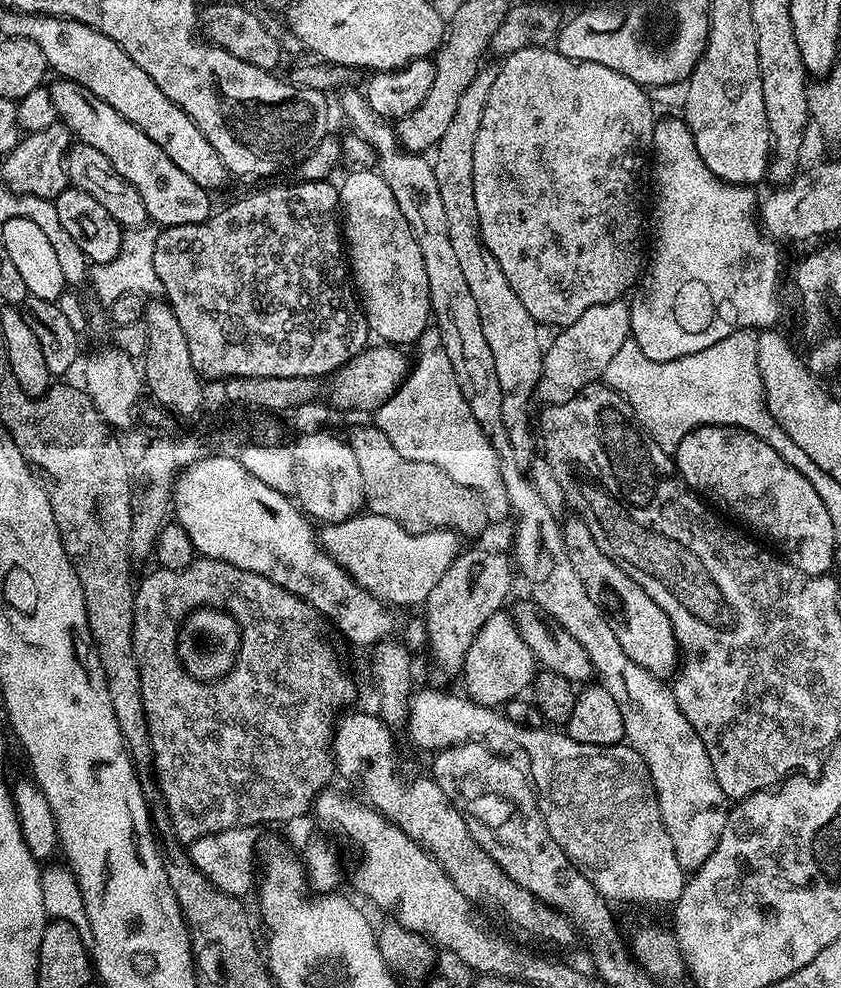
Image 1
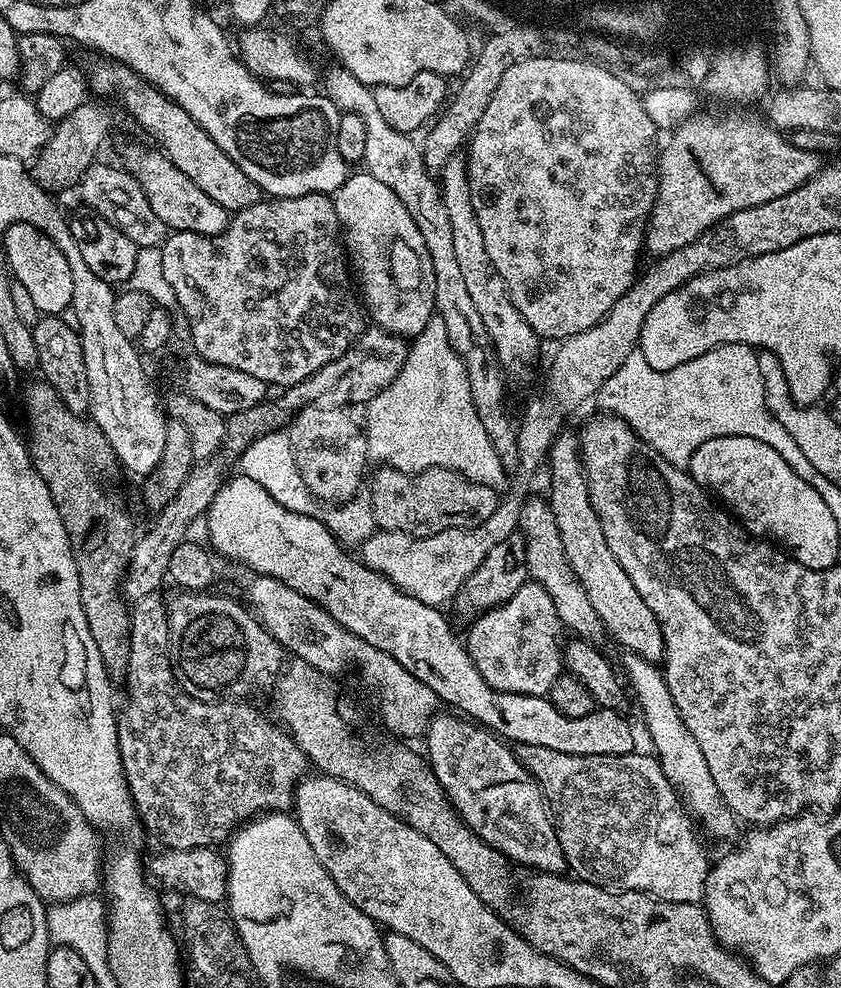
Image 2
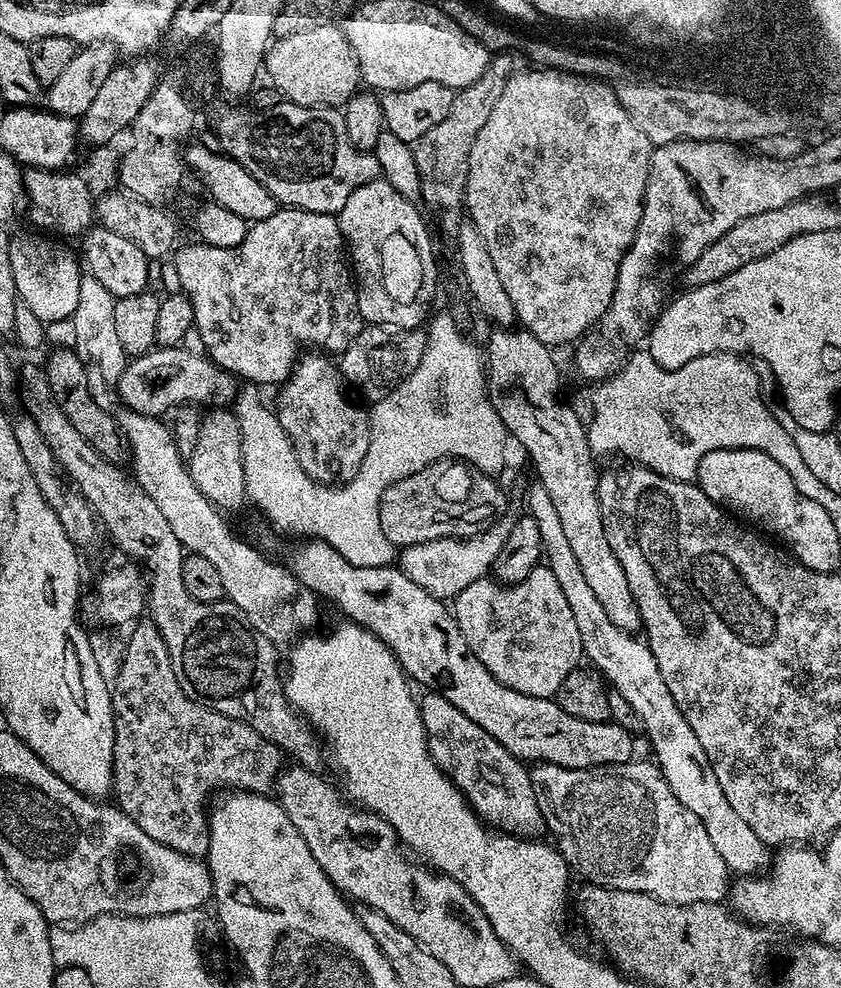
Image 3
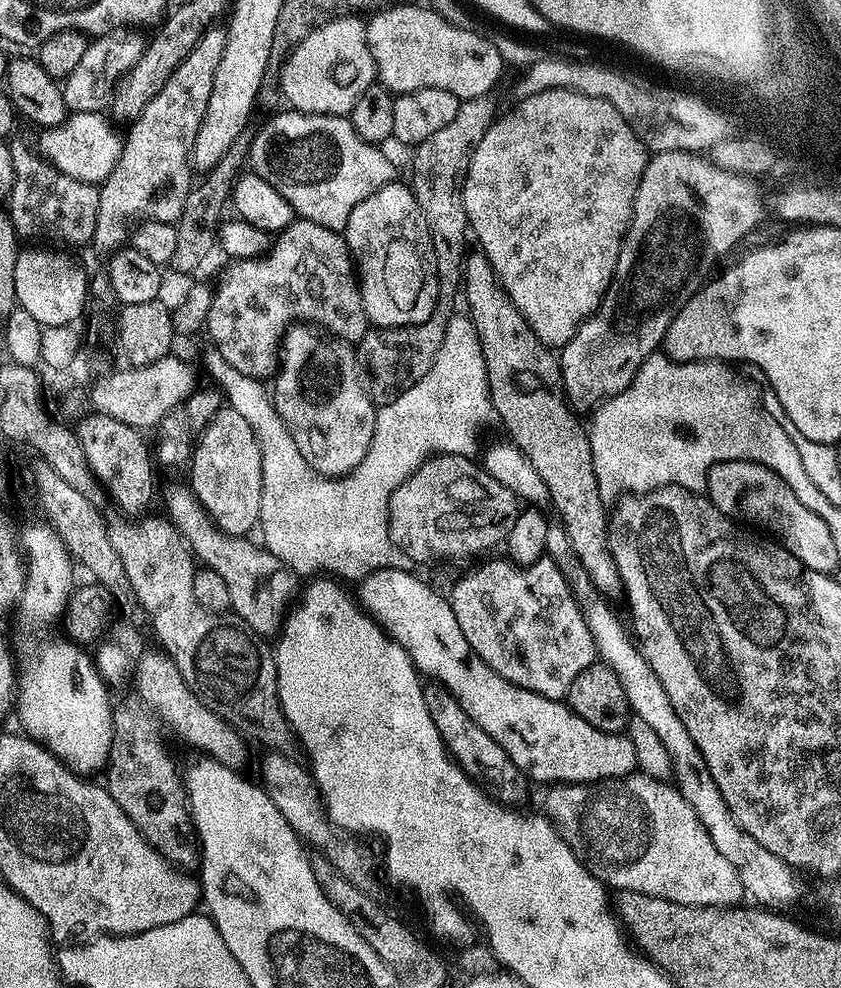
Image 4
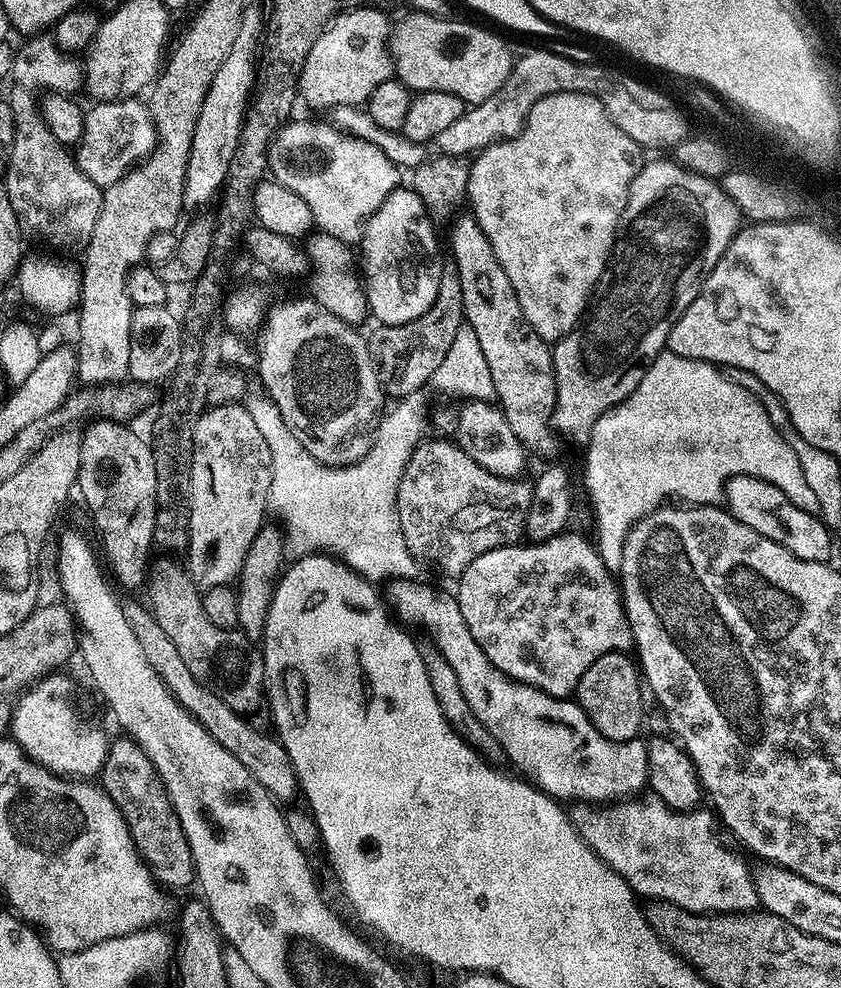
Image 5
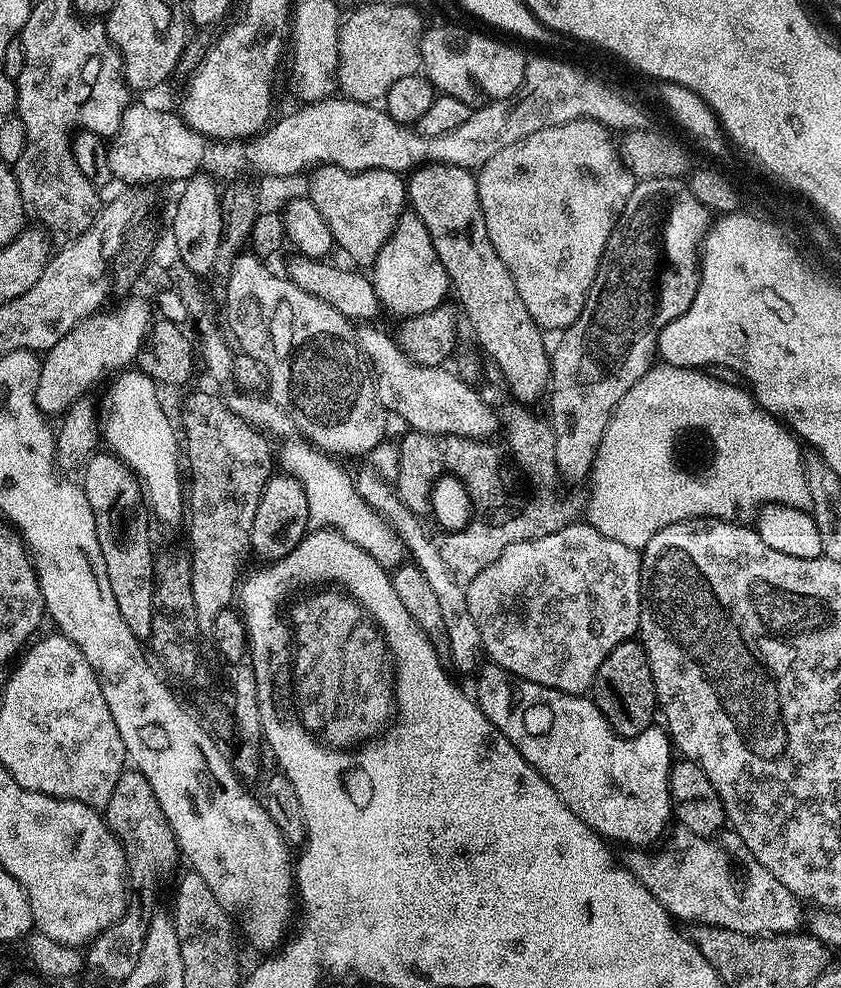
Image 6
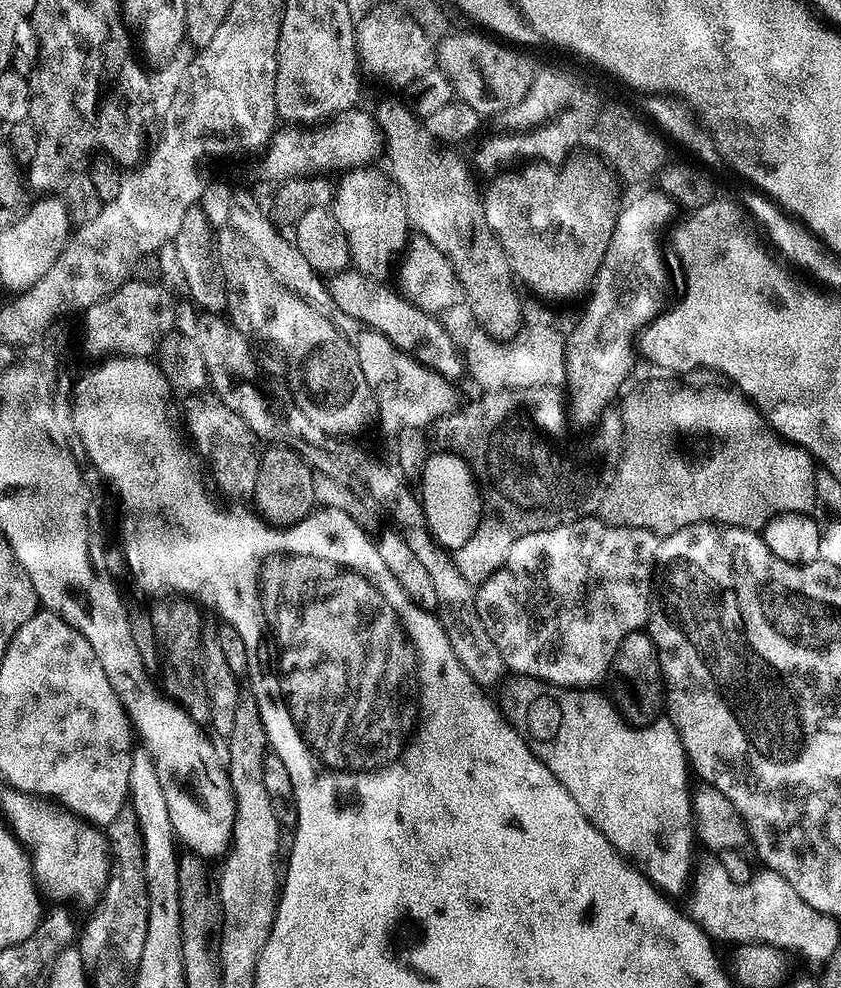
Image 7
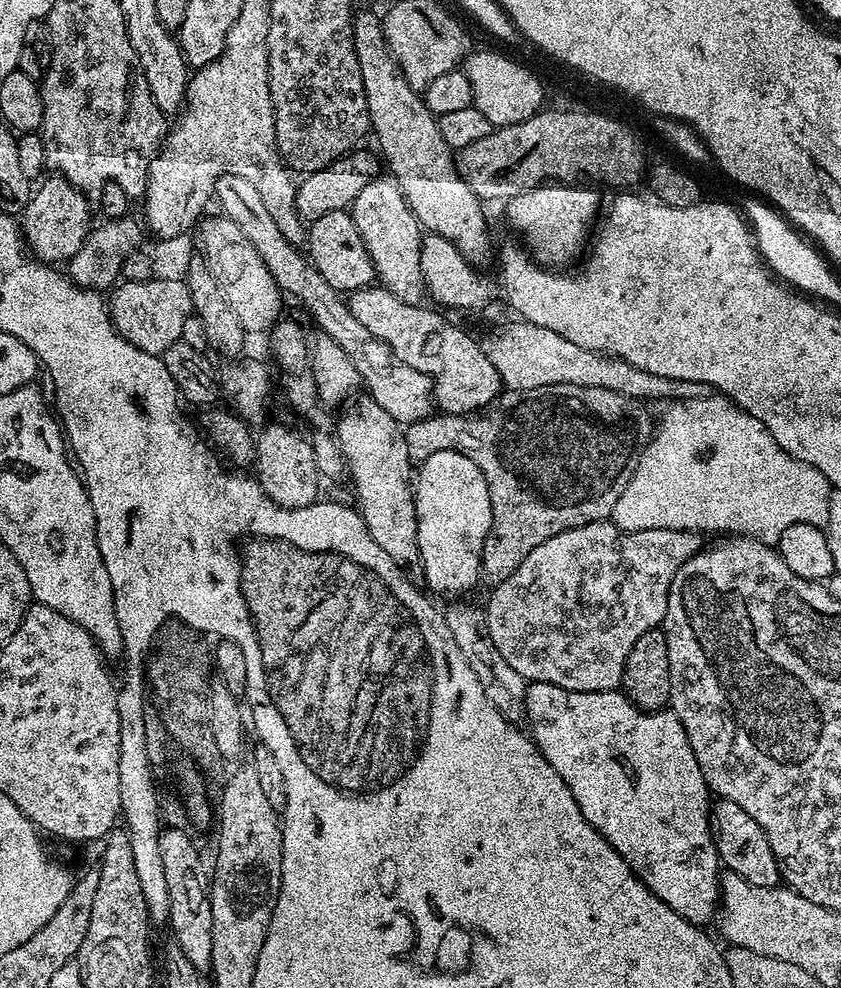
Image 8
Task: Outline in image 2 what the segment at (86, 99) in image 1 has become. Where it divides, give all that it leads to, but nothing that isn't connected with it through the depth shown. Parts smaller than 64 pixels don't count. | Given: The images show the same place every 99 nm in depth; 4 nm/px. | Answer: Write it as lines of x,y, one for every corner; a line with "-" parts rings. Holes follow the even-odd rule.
132,144
125,150
122,164
127,172
136,177
154,214
165,223
168,230
207,236
216,236
226,230
230,213
202,194
202,190
198,190
198,186
194,186
194,182
190,182
190,178
182,174
182,170
178,170
178,166
174,166
174,162
170,162
163,152
147,152
142,145

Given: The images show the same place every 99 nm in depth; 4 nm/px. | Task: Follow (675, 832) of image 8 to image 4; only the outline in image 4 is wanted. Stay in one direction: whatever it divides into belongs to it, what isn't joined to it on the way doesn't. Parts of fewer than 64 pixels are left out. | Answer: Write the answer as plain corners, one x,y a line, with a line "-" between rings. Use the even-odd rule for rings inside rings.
380,568
359,581
358,600
365,612
388,633
391,639
402,645
412,659
416,671
433,681
440,683
446,690
454,694
454,698
470,714
470,718
514,762
516,769
525,777
537,780
543,786
557,784
599,784
605,780
618,780
621,776
629,776
637,771
636,751
629,742
627,735
603,732
590,722
582,719
573,712
567,703
551,700
520,688
514,682
502,678
498,670
494,670
481,656
475,655
471,646
466,642
466,634
462,634
462,626
458,626
458,618
454,618
452,601
447,595
435,592
424,580
419,580
408,568

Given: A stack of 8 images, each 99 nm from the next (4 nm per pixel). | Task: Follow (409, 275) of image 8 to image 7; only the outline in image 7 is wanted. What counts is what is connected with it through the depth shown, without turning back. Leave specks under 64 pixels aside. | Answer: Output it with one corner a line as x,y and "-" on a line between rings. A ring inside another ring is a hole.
365,166
341,175
339,177
340,184
338,180
334,188
330,211
338,222
342,234
348,240
351,267
363,274
363,276
369,276
371,280
387,281
389,279
388,271
391,268
393,271
394,261
403,253
410,239
410,225
400,188
397,184
392,183
391,175
387,171
375,172
374,169
375,167

